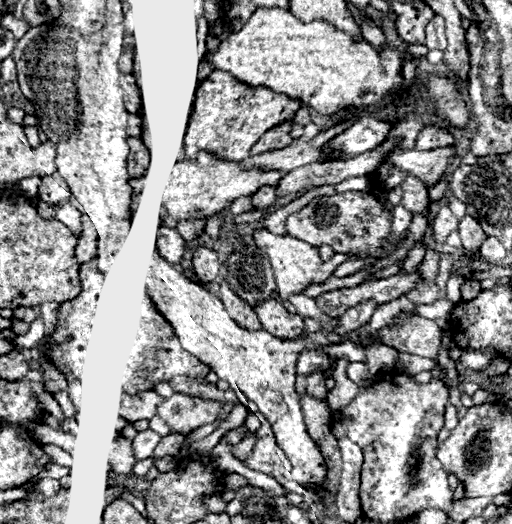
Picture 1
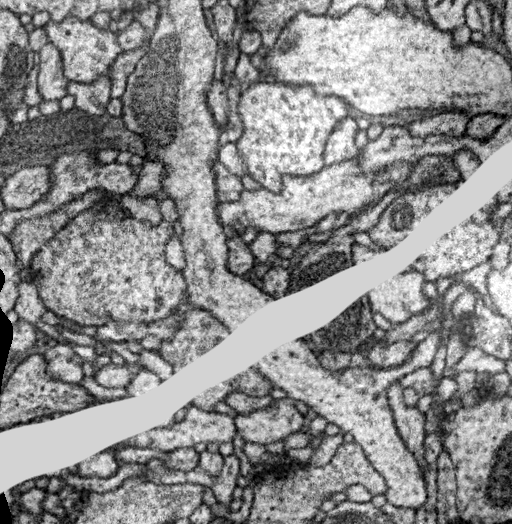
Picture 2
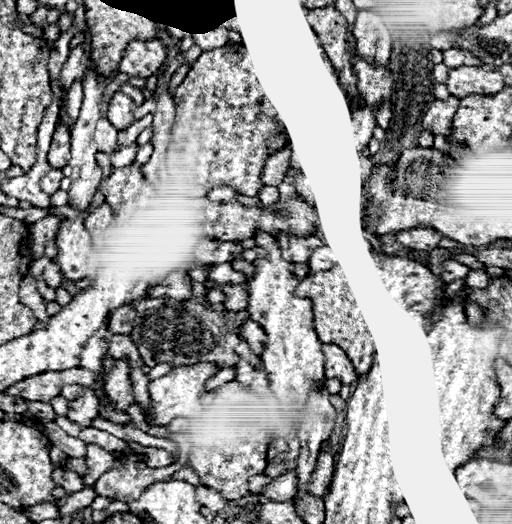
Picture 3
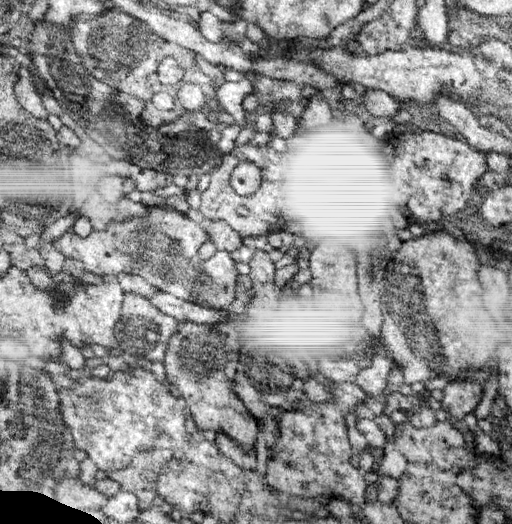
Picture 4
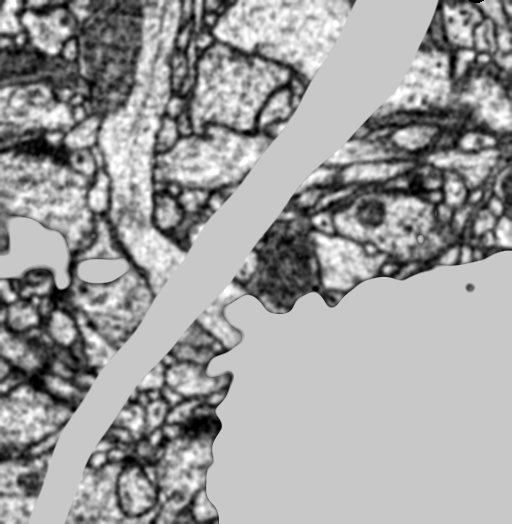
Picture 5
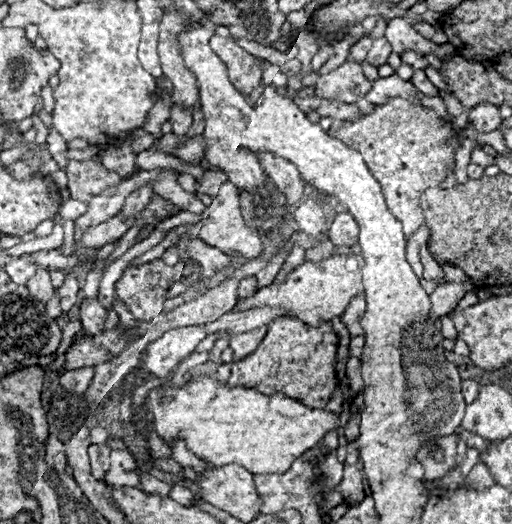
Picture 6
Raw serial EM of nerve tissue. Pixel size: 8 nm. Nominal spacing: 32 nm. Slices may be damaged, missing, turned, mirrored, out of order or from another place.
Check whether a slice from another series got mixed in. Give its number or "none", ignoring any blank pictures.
4

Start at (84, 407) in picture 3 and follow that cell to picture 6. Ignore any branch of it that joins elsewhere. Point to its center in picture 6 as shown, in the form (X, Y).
(192, 152)

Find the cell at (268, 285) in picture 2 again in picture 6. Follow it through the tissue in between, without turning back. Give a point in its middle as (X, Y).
(310, 219)

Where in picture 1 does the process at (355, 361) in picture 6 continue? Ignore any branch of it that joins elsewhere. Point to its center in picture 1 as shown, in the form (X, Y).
(128, 83)

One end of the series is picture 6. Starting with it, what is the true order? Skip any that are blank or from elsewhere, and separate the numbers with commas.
6, 1, 5, 2, 3

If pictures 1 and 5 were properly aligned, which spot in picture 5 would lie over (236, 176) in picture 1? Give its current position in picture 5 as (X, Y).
(247, 149)

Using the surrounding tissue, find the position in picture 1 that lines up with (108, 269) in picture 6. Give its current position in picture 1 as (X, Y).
(397, 245)

